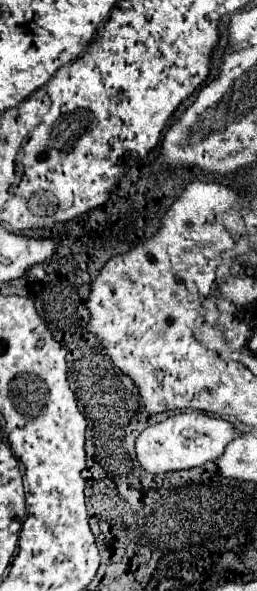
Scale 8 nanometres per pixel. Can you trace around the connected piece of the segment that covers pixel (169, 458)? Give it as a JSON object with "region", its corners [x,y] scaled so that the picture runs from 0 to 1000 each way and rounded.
{"region":[[[708,697],[708,701],[661,704],[638,714],[607,714],[576,721],[537,738],[521,761],[553,795],[584,802],[638,802],[638,799],[794,788],[802,782],[840,778],[872,765],[879,751],[918,738],[926,731],[872,707],[833,707],[794,697]]]}

